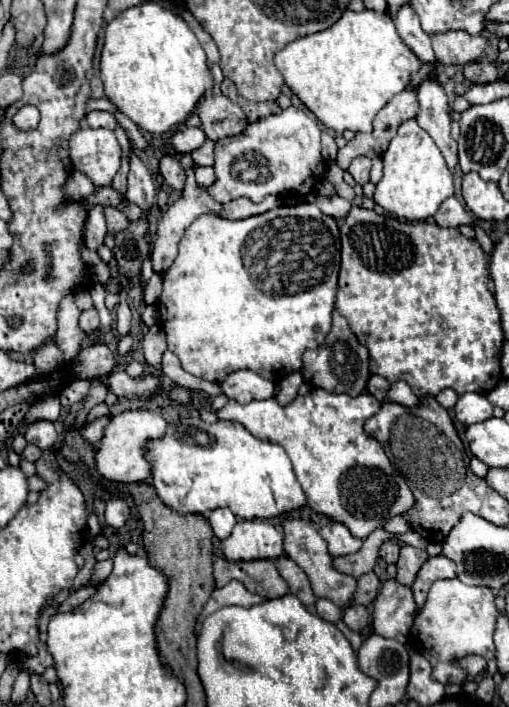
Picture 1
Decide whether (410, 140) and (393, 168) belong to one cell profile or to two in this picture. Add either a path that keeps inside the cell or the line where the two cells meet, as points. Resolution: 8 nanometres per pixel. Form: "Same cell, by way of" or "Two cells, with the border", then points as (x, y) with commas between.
Same cell, by way of (397, 166)

